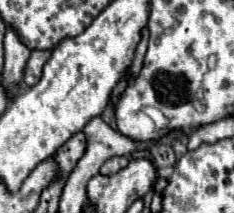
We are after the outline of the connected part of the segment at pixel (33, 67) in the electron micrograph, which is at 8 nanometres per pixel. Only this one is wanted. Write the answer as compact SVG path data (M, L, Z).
M34 50L32 52L32 56L30 56L30 60L28 60L28 66L26 66L26 70L24 70L24 82L26 84L34 84L38 78L38 74L40 74L40 70L42 70L42 66L44 66L44 62L50 58L50 52L48 50Z

